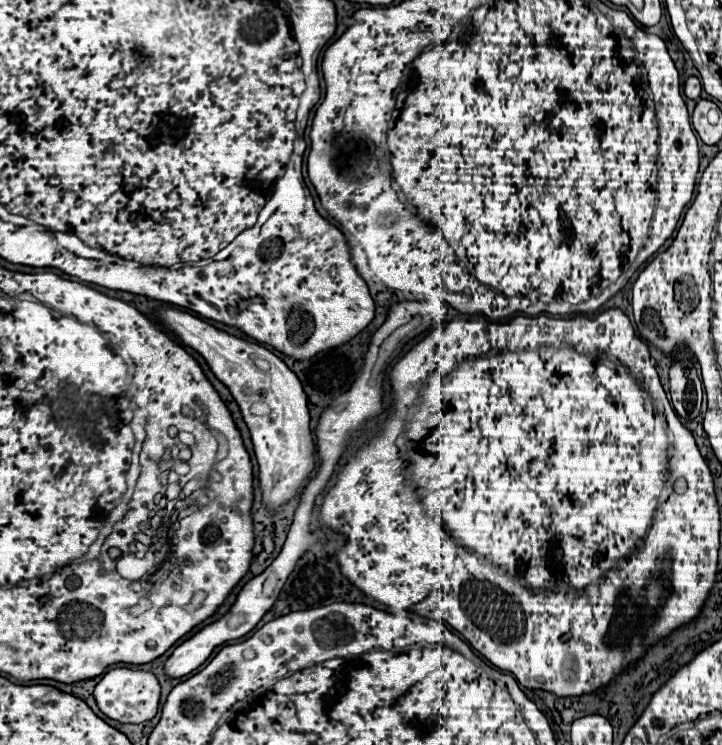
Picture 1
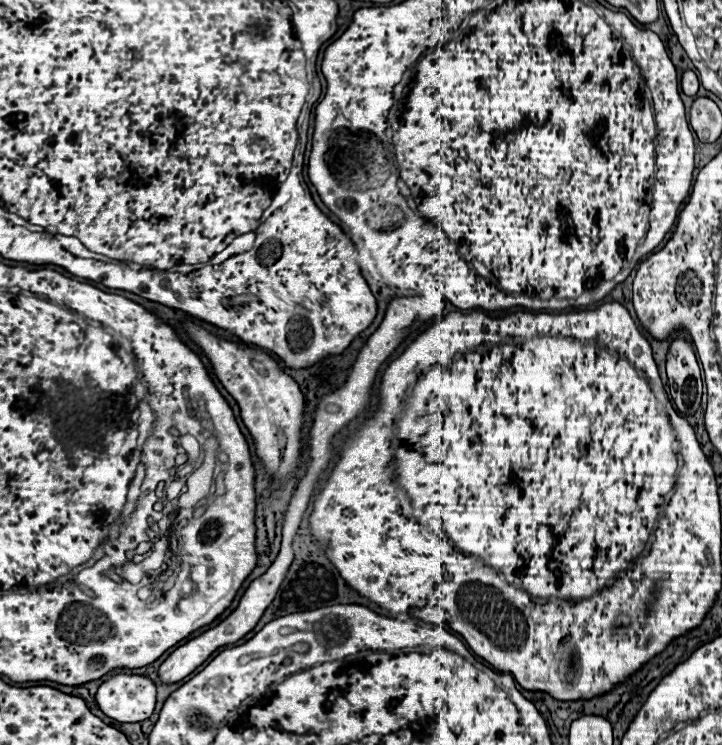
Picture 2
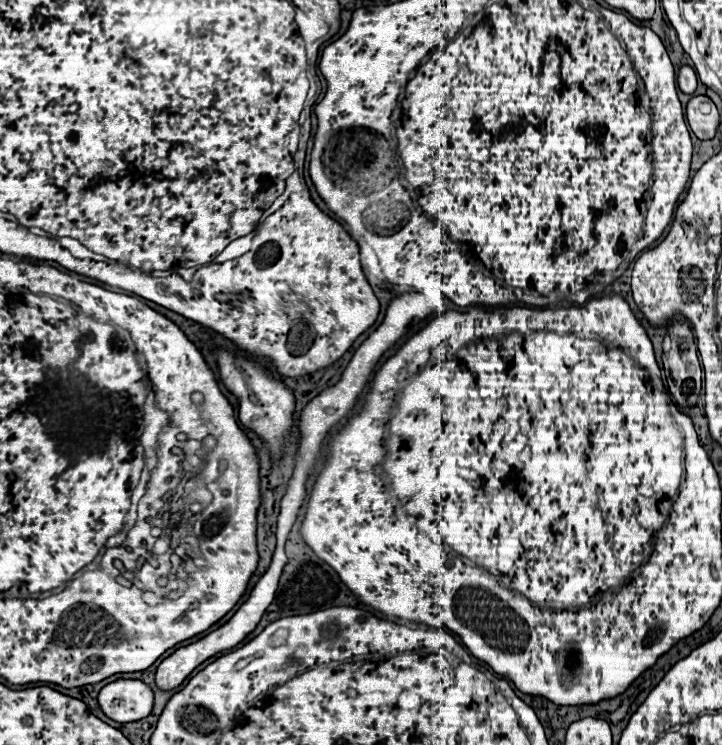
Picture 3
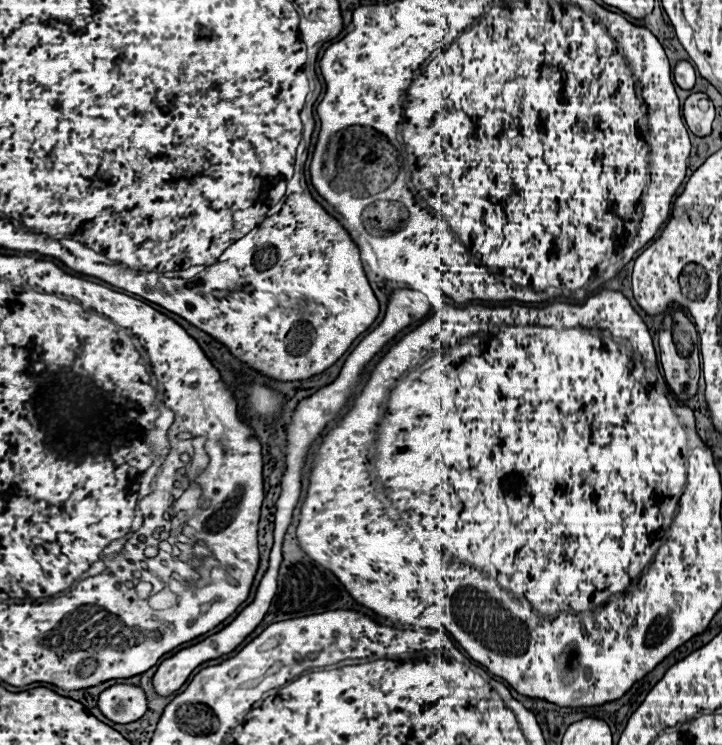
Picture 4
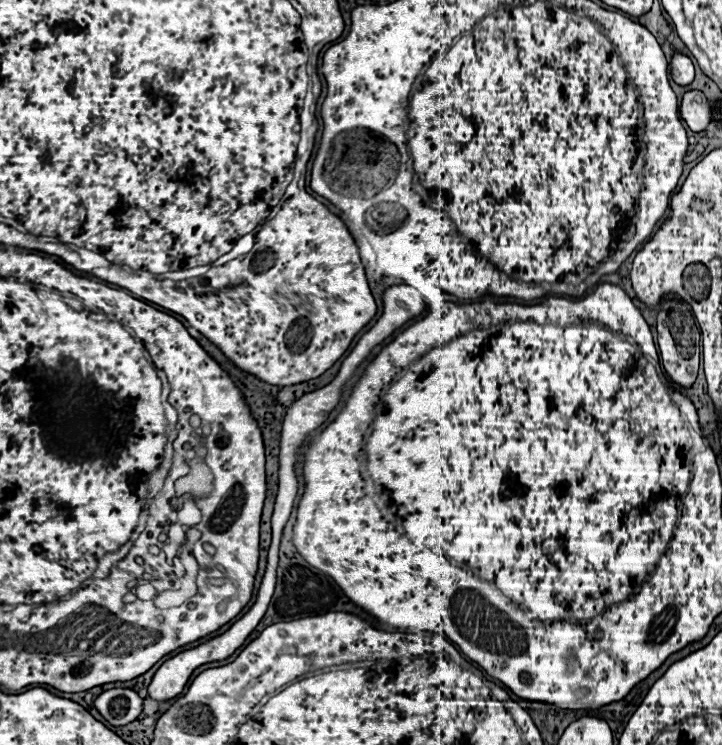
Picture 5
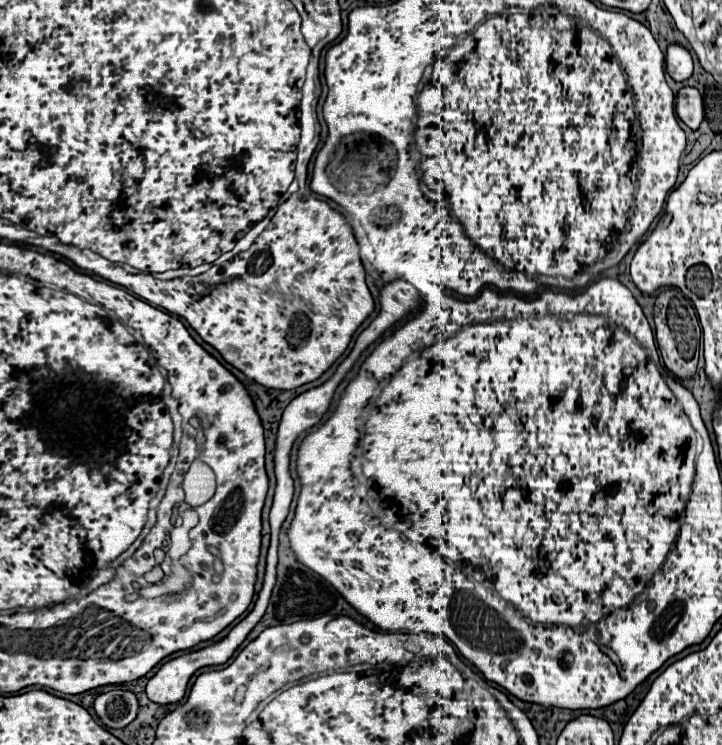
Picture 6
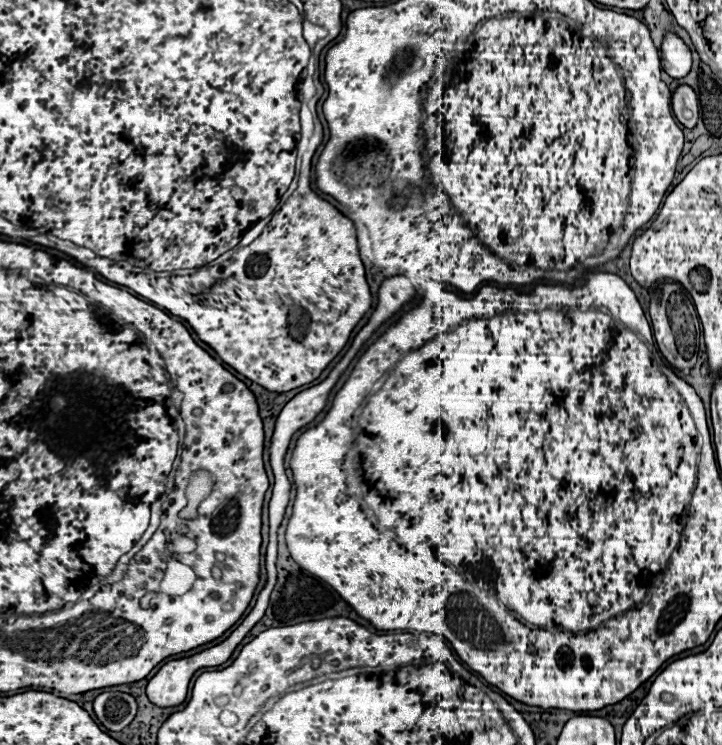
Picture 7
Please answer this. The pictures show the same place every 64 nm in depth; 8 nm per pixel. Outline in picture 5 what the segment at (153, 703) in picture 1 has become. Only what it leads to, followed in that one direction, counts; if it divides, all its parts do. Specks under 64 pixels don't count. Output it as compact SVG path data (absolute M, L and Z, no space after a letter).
M132 688L106 690L96 698L94 706L112 726L124 726L134 722L144 708L142 698Z

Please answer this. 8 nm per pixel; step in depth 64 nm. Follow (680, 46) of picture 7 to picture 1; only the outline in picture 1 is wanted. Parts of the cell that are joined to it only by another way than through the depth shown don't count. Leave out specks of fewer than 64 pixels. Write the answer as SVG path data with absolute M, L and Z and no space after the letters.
M690 76L688 80L686 80L686 86L684 86L684 94L690 98L690 100L700 100L700 92L702 92L702 84L700 84L700 80L698 78L694 78L694 76Z

